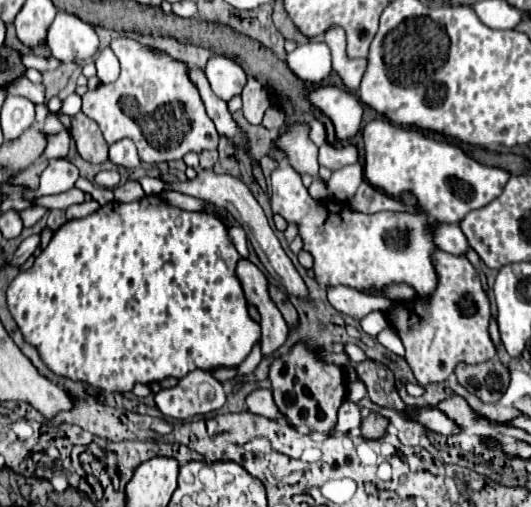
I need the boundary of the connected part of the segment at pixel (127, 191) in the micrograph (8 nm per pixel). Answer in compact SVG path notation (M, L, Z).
M127 180L125 184L119 184L115 188L115 200L117 202L135 202L143 196L145 196L145 192L143 192L141 184L135 182L135 180Z

